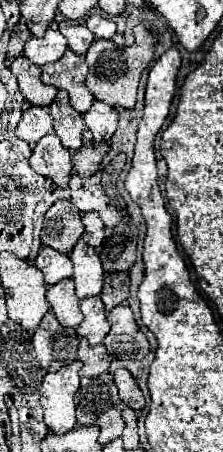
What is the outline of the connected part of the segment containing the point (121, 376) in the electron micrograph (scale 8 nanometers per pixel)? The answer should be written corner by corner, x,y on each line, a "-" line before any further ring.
118,369
114,373
114,383
116,383
118,391
120,391
120,399
122,399
124,405
128,405
134,411
140,411
144,407
144,395
138,389
138,385
136,385
134,377
130,375
130,371

